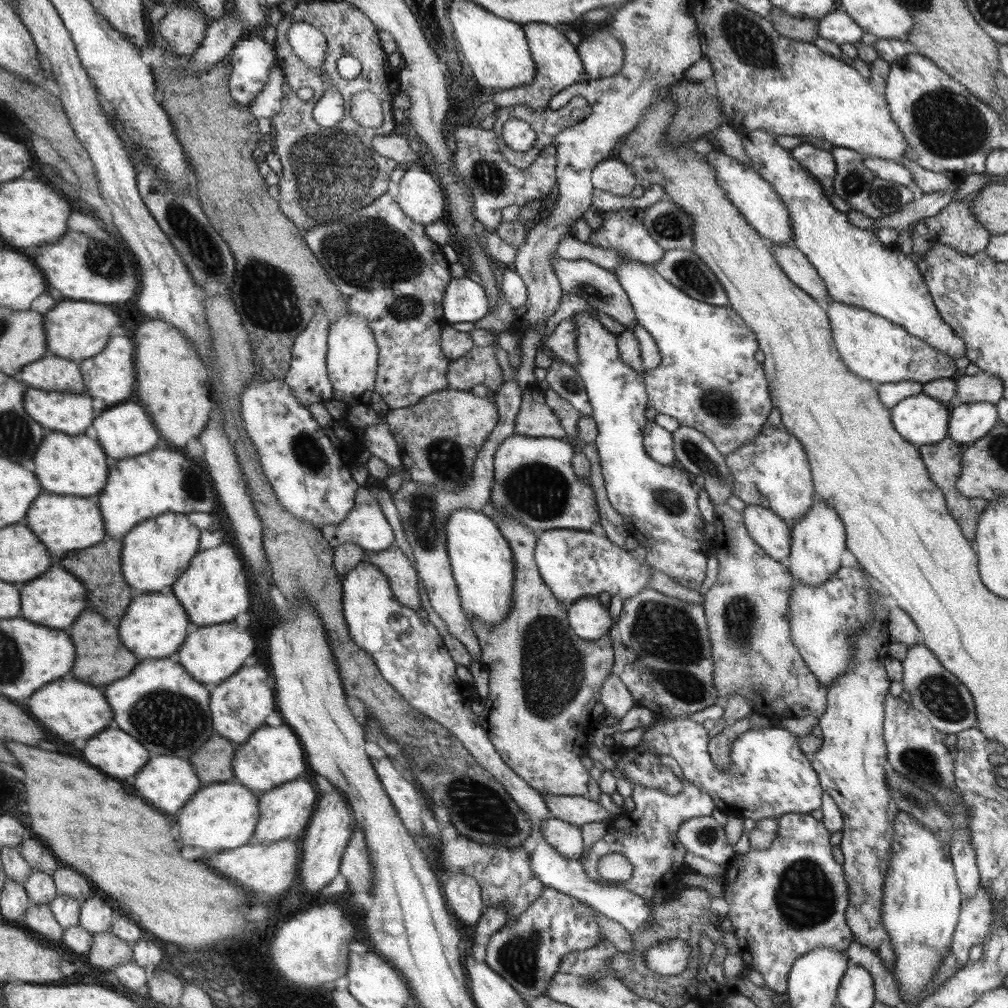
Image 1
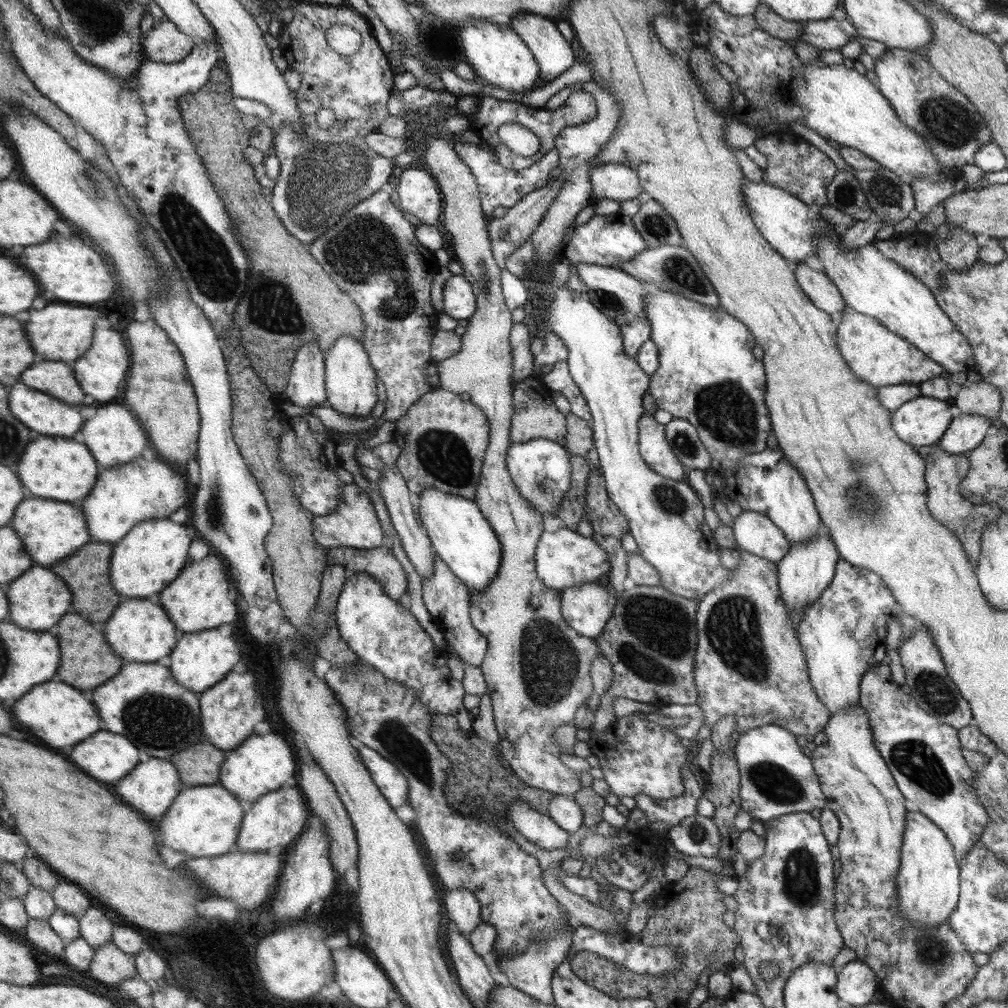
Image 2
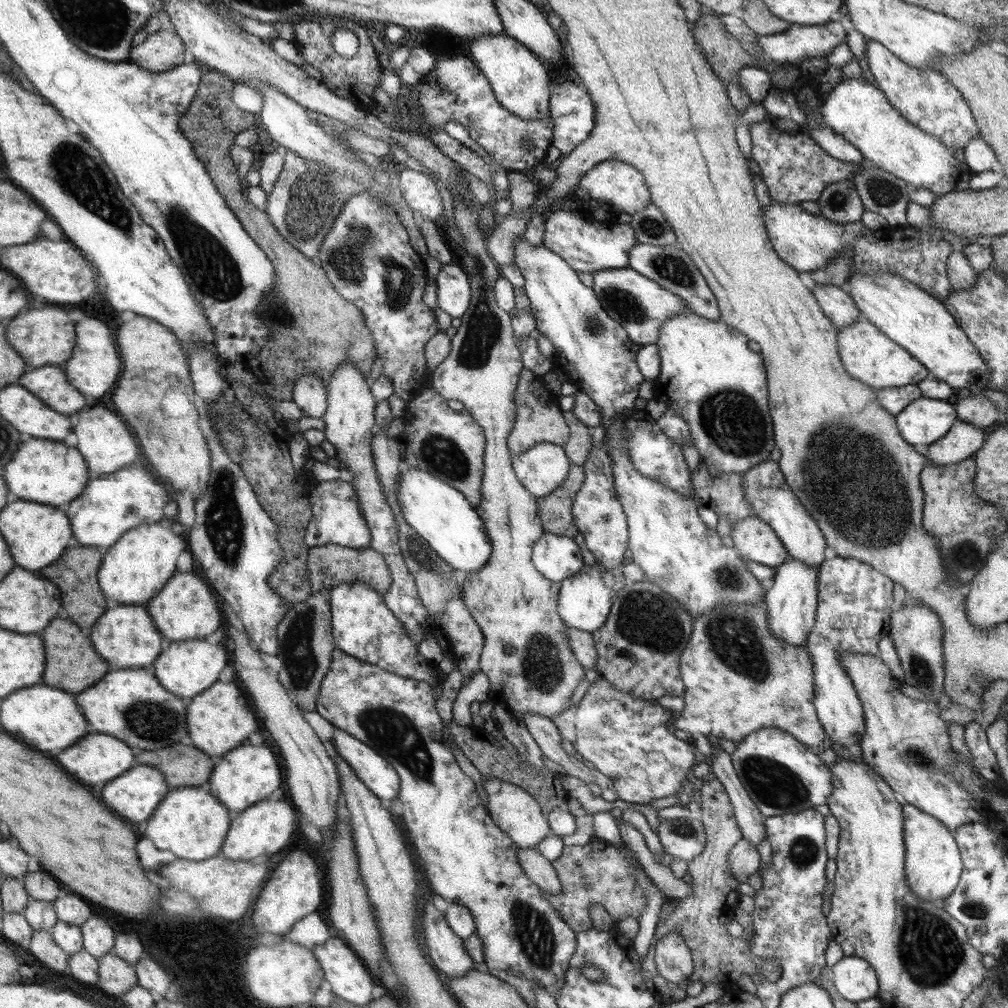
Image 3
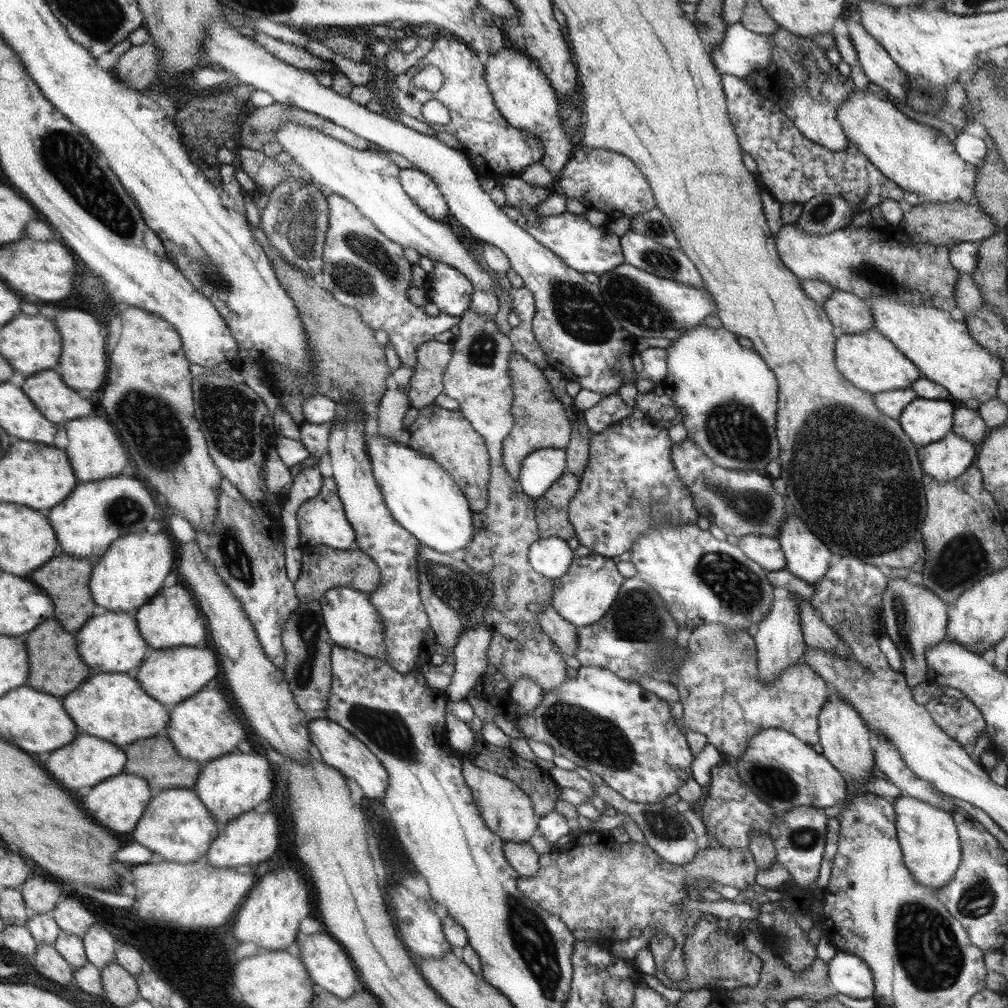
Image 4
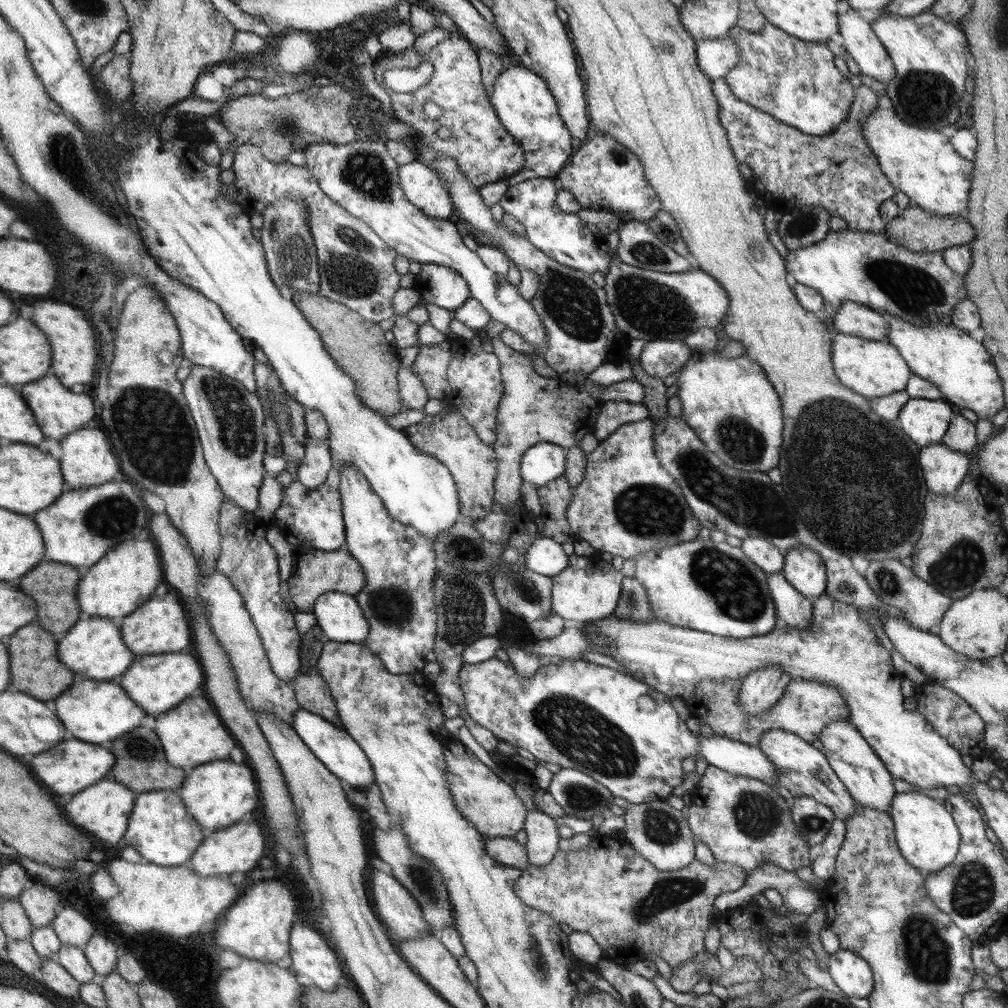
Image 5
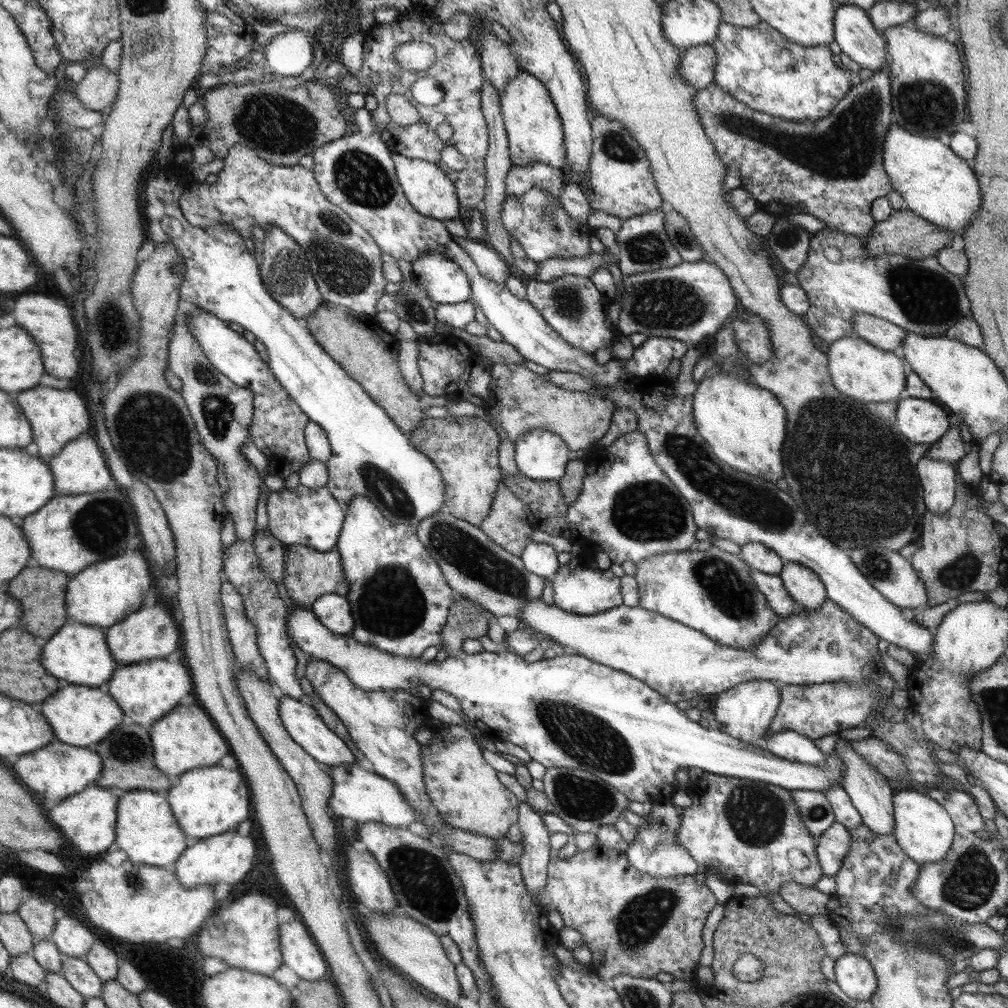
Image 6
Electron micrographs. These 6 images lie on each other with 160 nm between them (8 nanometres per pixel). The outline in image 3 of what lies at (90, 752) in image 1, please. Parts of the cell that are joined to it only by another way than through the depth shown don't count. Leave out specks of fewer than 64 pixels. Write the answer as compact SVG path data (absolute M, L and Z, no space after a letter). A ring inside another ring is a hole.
M90 731L84 742L76 742L72 750L64 750L64 754L60 754L60 758L56 760L64 762L64 770L68 770L72 778L80 778L80 782L84 784L104 784L127 773L136 764L135 758L136 754L132 752L131 746L123 739L109 734L92 734Z

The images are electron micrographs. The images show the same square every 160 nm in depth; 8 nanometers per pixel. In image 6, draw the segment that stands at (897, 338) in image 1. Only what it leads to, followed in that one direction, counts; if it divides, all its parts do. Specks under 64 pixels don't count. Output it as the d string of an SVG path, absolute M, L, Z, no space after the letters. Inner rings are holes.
M859 337L840 338L826 349L832 384L842 394L862 402L898 402L905 389L906 370L902 359L877 349Z

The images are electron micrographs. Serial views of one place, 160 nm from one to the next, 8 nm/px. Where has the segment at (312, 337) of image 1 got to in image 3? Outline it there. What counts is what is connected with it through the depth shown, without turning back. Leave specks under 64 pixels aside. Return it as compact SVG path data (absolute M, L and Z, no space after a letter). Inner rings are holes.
M308 372L295 382L293 400L303 416L322 419L327 412L327 387L318 374Z

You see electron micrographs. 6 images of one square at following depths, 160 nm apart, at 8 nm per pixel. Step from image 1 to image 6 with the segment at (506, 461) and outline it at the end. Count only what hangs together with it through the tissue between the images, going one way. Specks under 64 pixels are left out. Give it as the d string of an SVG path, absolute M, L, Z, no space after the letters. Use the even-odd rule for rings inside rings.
M532 429L515 442L515 461L519 471L532 480L560 481L567 470L572 450L546 429Z

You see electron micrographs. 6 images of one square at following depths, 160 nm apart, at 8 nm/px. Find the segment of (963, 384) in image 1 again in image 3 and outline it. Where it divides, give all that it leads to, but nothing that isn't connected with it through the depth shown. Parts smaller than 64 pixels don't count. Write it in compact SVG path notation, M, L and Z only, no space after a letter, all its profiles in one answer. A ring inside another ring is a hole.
M972 394L966 399L959 399L954 404L957 417L976 428L992 426L996 420L1002 419L1001 412L987 396Z

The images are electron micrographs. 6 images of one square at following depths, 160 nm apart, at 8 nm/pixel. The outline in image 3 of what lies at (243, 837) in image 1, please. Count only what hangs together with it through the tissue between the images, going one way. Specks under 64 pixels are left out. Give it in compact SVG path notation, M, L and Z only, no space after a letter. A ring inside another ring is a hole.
M183 786L170 788L167 796L160 801L152 817L146 821L144 836L154 842L158 850L171 850L178 859L200 862L220 855L222 846L226 842L227 834L231 828L230 814L226 806L219 801L206 787Z

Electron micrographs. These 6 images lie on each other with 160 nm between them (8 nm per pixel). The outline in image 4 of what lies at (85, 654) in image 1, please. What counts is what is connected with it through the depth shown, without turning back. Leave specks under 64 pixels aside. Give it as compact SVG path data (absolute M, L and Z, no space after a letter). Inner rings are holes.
M53 618L30 631L23 641L26 642L28 653L30 653L31 676L27 685L38 691L46 691L47 694L63 698L94 675L92 668L79 654L75 632L68 631L62 623Z

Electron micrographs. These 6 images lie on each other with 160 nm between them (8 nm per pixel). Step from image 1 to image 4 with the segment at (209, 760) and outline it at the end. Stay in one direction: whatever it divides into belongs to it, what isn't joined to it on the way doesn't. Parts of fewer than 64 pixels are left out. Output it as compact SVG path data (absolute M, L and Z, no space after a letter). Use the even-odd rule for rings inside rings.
M156 735L154 738L143 738L143 740L132 742L131 745L123 745L122 749L127 753L127 764L123 772L146 778L150 787L155 791L176 787L192 788L198 780L204 764L180 755L179 751L175 749L174 742L167 736Z

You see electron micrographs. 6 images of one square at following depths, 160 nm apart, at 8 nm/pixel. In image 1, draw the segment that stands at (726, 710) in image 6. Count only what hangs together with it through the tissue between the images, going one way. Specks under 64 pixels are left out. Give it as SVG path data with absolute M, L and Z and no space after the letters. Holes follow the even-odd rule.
M813 493L812 508L804 518L791 525L791 552L788 568L794 581L804 586L818 586L828 581L841 568L841 556L846 549L846 529L836 511Z

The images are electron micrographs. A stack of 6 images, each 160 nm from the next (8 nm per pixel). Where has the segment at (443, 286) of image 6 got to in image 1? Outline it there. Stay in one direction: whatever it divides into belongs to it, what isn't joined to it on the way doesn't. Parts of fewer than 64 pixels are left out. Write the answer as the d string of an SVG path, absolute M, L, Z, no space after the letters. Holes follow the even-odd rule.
M464 276L452 278L448 294L443 296L443 314L448 314L448 323L476 322L488 314L488 301L483 286Z

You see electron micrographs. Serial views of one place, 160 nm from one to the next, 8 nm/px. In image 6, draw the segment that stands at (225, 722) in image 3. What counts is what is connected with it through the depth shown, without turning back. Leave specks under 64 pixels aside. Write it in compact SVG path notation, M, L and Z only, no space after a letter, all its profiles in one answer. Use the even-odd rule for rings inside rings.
M192 699L192 702L176 706L174 710L152 725L150 735L154 745L154 761L164 774L175 779L189 770L214 766L222 756L230 752L229 742L224 740L222 732L216 730L210 717L202 708L198 708L198 703Z

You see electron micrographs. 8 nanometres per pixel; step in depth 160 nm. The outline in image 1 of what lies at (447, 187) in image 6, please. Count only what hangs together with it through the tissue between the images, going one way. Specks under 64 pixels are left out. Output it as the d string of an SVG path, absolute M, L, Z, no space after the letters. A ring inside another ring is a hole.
M411 164L402 176L396 200L412 219L426 226L436 224L444 216L442 188L420 164Z

